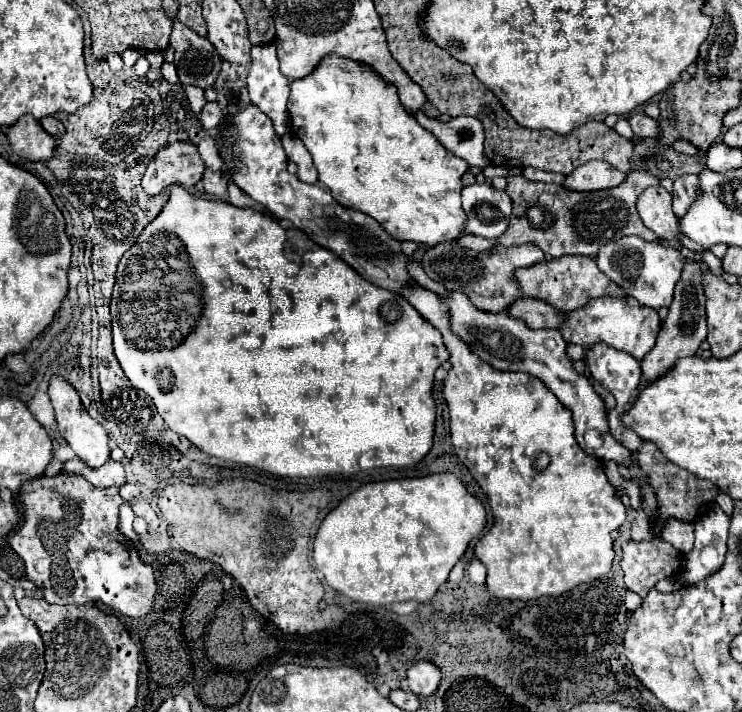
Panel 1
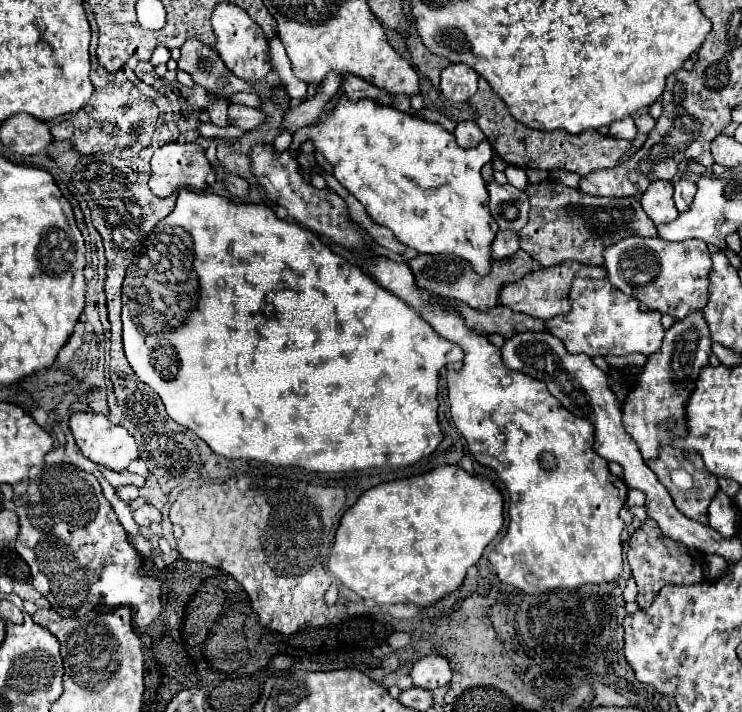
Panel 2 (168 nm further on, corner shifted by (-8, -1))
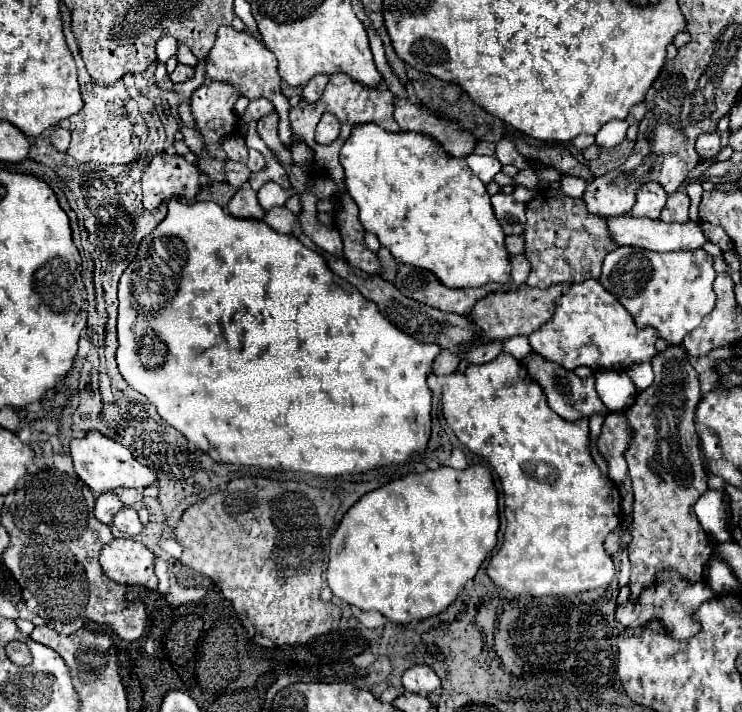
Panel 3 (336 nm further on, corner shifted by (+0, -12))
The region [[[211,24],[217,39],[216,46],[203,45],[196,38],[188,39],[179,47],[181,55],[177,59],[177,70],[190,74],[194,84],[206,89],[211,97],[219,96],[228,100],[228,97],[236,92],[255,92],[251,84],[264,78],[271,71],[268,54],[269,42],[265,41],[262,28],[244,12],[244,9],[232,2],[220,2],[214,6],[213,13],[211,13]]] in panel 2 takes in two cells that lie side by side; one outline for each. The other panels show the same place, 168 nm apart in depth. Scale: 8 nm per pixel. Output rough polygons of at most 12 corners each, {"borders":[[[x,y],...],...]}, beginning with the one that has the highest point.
{"borders":[[[232,2],[211,24],[218,56],[252,84],[271,71],[262,28]],[[191,38],[177,70],[211,97],[255,92],[226,67],[215,47]]]}

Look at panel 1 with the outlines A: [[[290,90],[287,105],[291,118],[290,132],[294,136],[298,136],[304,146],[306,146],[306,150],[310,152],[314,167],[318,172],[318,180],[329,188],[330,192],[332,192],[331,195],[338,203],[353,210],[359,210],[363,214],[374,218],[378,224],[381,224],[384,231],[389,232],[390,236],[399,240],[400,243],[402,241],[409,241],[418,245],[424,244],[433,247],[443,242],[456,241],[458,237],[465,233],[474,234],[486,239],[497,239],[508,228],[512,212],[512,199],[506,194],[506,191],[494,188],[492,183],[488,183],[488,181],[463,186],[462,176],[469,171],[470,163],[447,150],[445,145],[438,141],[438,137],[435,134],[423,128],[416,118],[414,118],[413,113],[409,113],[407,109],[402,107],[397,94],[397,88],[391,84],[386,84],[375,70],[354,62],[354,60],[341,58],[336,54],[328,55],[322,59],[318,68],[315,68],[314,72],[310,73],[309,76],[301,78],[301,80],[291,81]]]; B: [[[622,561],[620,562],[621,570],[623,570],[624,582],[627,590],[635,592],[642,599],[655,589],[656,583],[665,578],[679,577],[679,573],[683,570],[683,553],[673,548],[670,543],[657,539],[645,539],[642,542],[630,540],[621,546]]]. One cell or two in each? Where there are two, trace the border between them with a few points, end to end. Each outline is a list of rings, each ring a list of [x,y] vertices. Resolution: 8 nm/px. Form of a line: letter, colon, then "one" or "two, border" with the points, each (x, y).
A: two, border (463, 186), (460, 191), (460, 200), (466, 217), (465, 232)
B: one

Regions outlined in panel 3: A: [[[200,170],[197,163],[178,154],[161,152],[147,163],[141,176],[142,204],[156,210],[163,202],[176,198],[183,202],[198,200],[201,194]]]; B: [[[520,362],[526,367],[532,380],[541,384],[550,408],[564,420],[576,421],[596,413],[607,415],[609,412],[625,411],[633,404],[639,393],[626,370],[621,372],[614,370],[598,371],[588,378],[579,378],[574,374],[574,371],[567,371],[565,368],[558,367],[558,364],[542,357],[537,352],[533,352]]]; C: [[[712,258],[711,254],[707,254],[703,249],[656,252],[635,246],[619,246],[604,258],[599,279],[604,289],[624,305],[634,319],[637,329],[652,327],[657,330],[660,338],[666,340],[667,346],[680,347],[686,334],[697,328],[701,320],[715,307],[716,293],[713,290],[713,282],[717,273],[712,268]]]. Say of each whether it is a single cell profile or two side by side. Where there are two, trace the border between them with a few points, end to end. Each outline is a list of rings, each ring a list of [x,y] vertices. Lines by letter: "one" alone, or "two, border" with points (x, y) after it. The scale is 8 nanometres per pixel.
A: one
B: two, border (593, 375), (598, 398), (609, 411)
C: one

